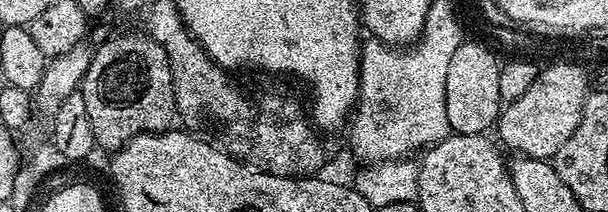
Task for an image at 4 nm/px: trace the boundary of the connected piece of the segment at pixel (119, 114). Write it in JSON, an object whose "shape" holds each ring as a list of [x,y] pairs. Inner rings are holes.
{"shape":[[[124,33],[121,37],[110,38],[105,45],[94,49],[92,62],[84,80],[80,82],[78,92],[82,99],[86,99],[86,115],[90,115],[90,127],[101,150],[104,148],[108,149],[107,151],[115,151],[140,133],[164,133],[177,124],[172,66],[168,64],[164,46],[144,35],[135,37],[132,33]]]}

